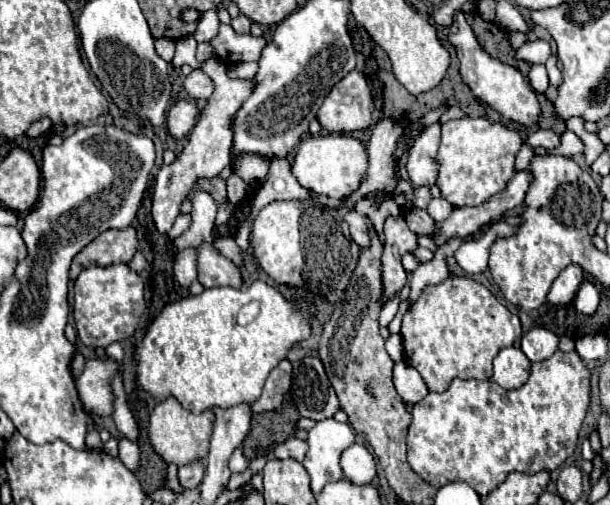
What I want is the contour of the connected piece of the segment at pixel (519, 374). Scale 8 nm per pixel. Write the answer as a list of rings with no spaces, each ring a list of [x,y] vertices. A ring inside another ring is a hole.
[[[511,346],[511,348],[503,348],[495,356],[491,380],[501,388],[511,390],[511,388],[523,386],[527,382],[529,372],[531,372],[531,362],[527,360],[527,356],[523,356],[519,348]]]

